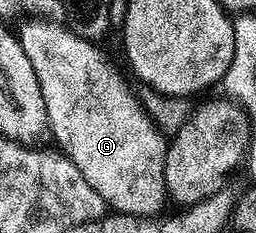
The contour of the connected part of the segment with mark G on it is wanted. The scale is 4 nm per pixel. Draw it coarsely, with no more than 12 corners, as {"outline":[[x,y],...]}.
{"outline":[[17,29],[48,131],[108,207],[166,203],[166,137],[90,39]]}

